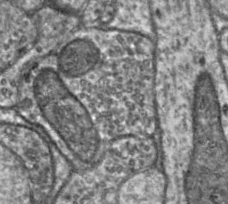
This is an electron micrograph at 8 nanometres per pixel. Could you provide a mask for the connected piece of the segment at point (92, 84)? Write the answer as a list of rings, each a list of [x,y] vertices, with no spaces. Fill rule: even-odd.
[[[81,26],[50,54],[29,62],[21,73],[16,111],[41,126],[74,171],[94,166],[109,144],[121,136],[149,136],[157,130],[154,94],[155,43],[136,32]]]

